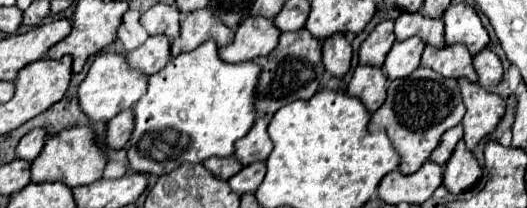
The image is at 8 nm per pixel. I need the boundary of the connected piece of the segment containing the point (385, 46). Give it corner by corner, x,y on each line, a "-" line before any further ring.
382,21
376,25
376,29
368,35
368,39
360,47
360,63
366,65
382,65
388,51
392,49
396,41
394,35
394,21

